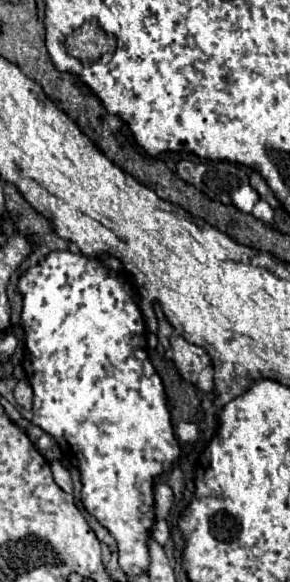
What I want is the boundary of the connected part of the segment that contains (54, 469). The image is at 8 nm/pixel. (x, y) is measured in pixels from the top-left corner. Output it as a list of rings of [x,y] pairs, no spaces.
[[[60,461],[51,462],[50,469],[53,477],[55,477],[55,483],[57,483],[65,493],[72,493],[73,482],[69,469],[63,466]]]

